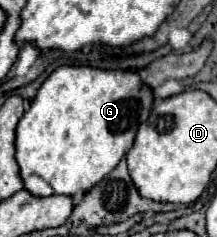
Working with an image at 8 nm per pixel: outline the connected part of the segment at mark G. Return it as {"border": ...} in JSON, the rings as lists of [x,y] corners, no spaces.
{"border":[[[60,66],[40,86],[30,110],[24,112],[16,130],[16,160],[24,188],[34,196],[86,192],[96,186],[134,144],[134,136],[154,104],[154,90],[142,84],[136,70],[102,70],[94,66]]]}

